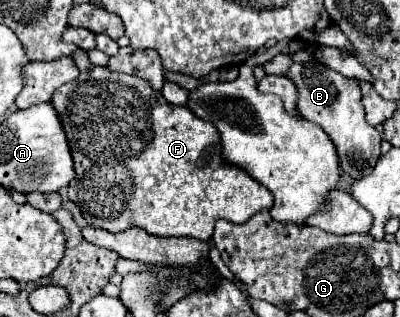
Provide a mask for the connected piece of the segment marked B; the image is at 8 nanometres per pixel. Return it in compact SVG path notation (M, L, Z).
M312 60L304 64L292 64L290 78L294 78L294 84L298 86L298 112L302 118L318 124L334 142L340 166L346 174L350 174L354 180L362 178L366 170L372 170L374 164L380 158L380 132L370 126L364 118L364 106L360 98L360 88L356 80L346 78L338 74L336 70Z

